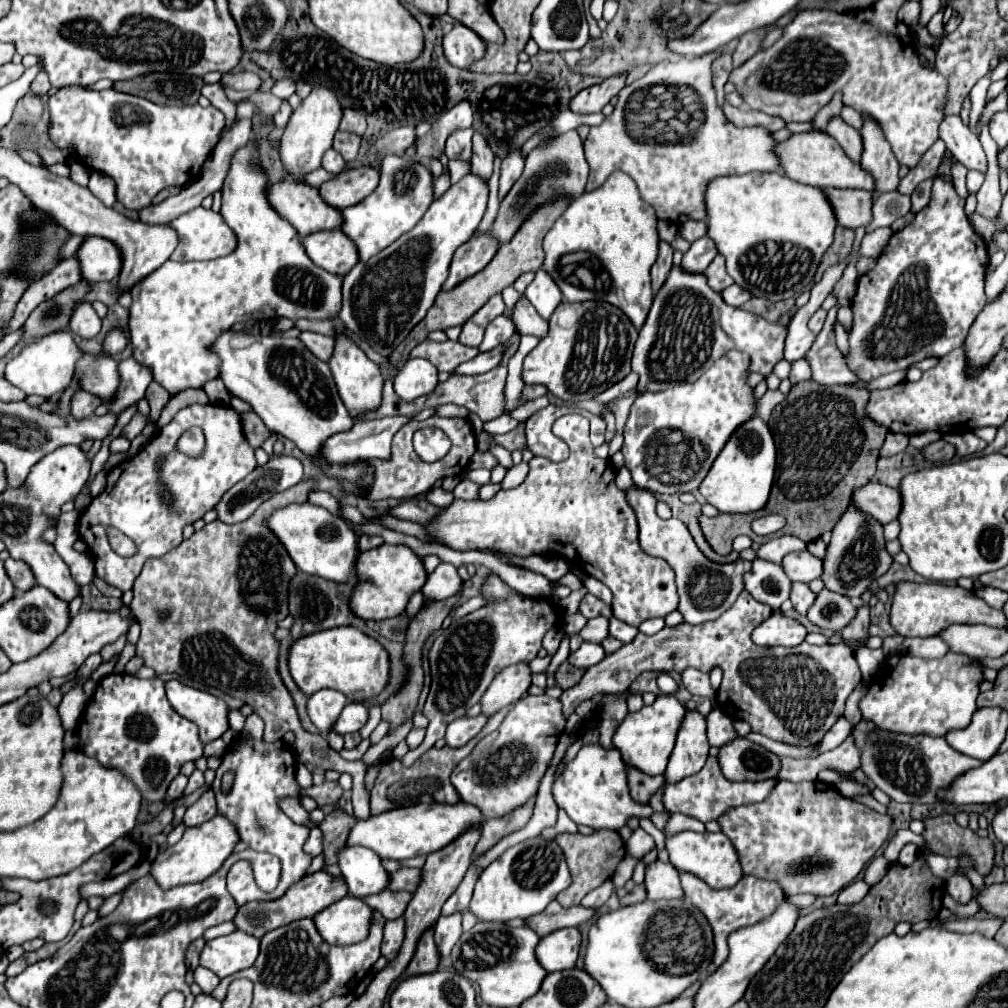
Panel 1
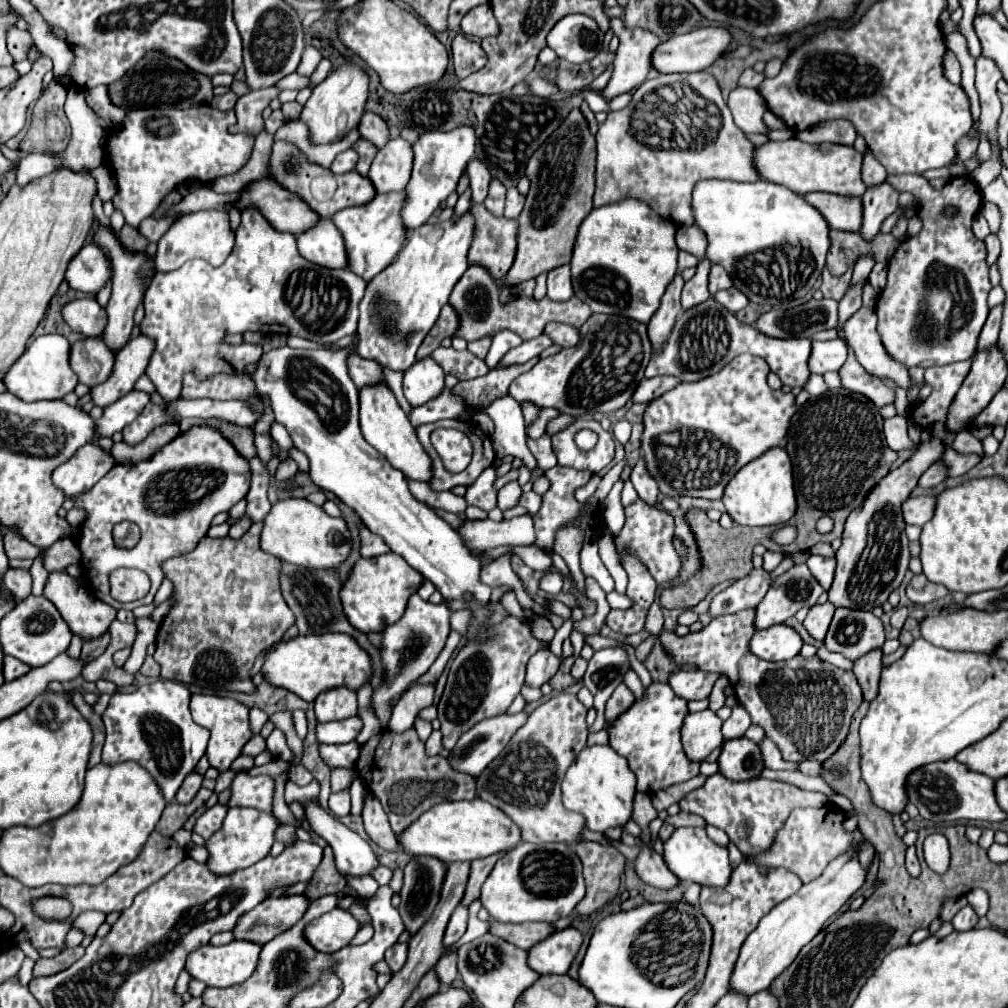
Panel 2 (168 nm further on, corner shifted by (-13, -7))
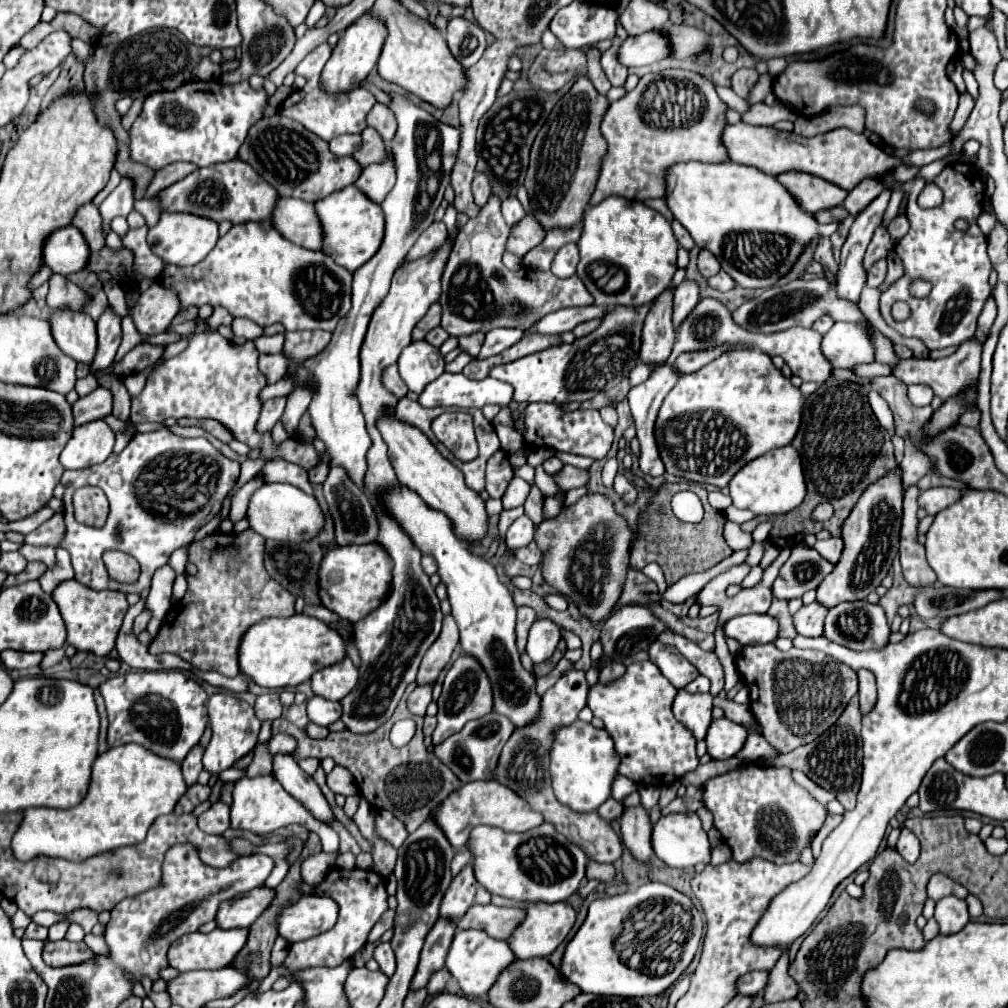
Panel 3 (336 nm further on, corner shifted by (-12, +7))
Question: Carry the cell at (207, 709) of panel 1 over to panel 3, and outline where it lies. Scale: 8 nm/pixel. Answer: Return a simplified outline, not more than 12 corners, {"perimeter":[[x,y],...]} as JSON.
{"perimeter":[[230,694],[206,702],[204,768],[220,774],[256,746],[254,708]]}

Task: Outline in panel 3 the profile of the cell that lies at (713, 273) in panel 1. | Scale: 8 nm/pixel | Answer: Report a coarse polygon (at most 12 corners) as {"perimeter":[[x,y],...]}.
{"perimeter":[[710,250],[698,256],[702,276],[710,278],[720,270],[720,262]]}

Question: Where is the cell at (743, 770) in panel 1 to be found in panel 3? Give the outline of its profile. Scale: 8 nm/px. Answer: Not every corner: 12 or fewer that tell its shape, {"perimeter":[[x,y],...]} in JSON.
{"perimeter":[[728,718],[712,720],[708,754],[718,760],[742,750],[746,728]]}

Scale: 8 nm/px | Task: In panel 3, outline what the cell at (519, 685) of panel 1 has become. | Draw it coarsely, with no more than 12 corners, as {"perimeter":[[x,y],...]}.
{"perimeter":[[536,620],[526,652],[534,664],[546,662],[560,642],[552,620]]}

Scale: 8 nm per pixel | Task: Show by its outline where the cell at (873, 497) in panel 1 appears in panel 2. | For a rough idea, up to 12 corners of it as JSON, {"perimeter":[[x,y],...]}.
{"perimeter":[[911,496],[903,504],[907,524],[933,518],[935,496]]}

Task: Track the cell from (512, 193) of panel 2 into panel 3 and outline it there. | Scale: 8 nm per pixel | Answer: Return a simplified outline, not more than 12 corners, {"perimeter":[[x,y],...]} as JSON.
{"perimeter":[[516,196],[502,200],[502,216],[514,226],[526,216]]}

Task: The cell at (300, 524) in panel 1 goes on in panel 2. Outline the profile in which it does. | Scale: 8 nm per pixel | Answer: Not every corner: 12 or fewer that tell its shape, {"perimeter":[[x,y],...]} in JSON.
{"perimeter":[[305,498],[263,518],[259,544],[283,562],[337,568],[351,552],[341,518]]}

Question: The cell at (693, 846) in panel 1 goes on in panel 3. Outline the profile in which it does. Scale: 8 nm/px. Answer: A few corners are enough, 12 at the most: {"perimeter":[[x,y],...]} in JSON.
{"perimeter":[[694,812],[662,816],[656,856],[672,868],[710,864],[712,846]]}

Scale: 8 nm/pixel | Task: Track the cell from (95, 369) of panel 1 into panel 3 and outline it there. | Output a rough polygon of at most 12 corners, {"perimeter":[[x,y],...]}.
{"perimeter":[[56,312],[48,322],[58,348],[90,366],[98,348],[88,314]]}

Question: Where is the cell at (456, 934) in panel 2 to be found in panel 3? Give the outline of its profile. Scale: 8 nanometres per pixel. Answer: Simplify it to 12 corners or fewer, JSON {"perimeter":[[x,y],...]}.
{"perimeter":[[436,920],[420,952],[410,988],[426,986],[444,966],[456,920]]}

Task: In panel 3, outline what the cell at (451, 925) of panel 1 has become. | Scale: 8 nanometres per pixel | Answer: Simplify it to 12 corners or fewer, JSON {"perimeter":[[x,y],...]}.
{"perimeter":[[446,966],[430,976],[428,994],[442,992],[450,974]]}

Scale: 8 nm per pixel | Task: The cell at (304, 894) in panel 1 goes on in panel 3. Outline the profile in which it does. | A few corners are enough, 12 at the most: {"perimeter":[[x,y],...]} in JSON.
{"perimeter":[[256,888],[216,914],[220,928],[248,928],[272,904],[274,888]]}

